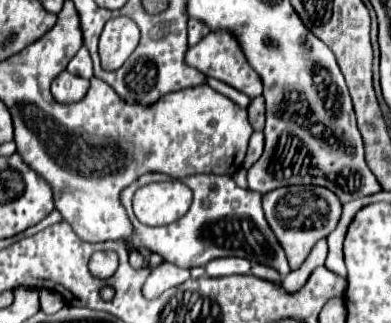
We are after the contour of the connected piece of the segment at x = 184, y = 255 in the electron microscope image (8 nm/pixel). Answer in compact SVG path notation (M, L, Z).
M146 173L138 181L134 181L130 187L126 187L120 193L120 201L134 225L134 243L142 243L152 253L160 255L162 261L192 269L202 267L212 259L218 257L244 257L250 263L262 263L268 267L274 267L280 275L286 275L290 271L286 255L282 253L282 247L278 245L274 233L270 233L270 227L266 225L264 213L262 213L262 195L250 189L238 187L230 175L192 175L186 177L184 183L192 189L194 199L186 215L182 215L178 221L164 225L164 227L148 227L142 225L136 215L132 213L132 195L138 187L154 181L168 181L168 175L162 173Z

